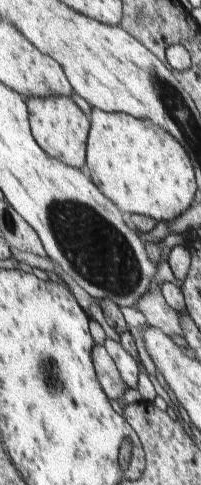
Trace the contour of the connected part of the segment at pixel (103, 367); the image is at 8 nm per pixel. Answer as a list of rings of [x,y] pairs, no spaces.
[[[96,345],[93,350],[93,361],[100,384],[110,400],[120,400],[125,398],[125,392],[129,387],[122,378],[116,362],[105,345]]]

